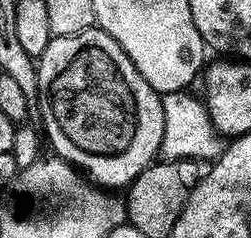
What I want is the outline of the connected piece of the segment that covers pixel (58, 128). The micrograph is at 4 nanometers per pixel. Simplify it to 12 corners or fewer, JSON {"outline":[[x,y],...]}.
{"outline":[[105,30],[36,59],[44,137],[128,188],[164,136],[162,95]]}

